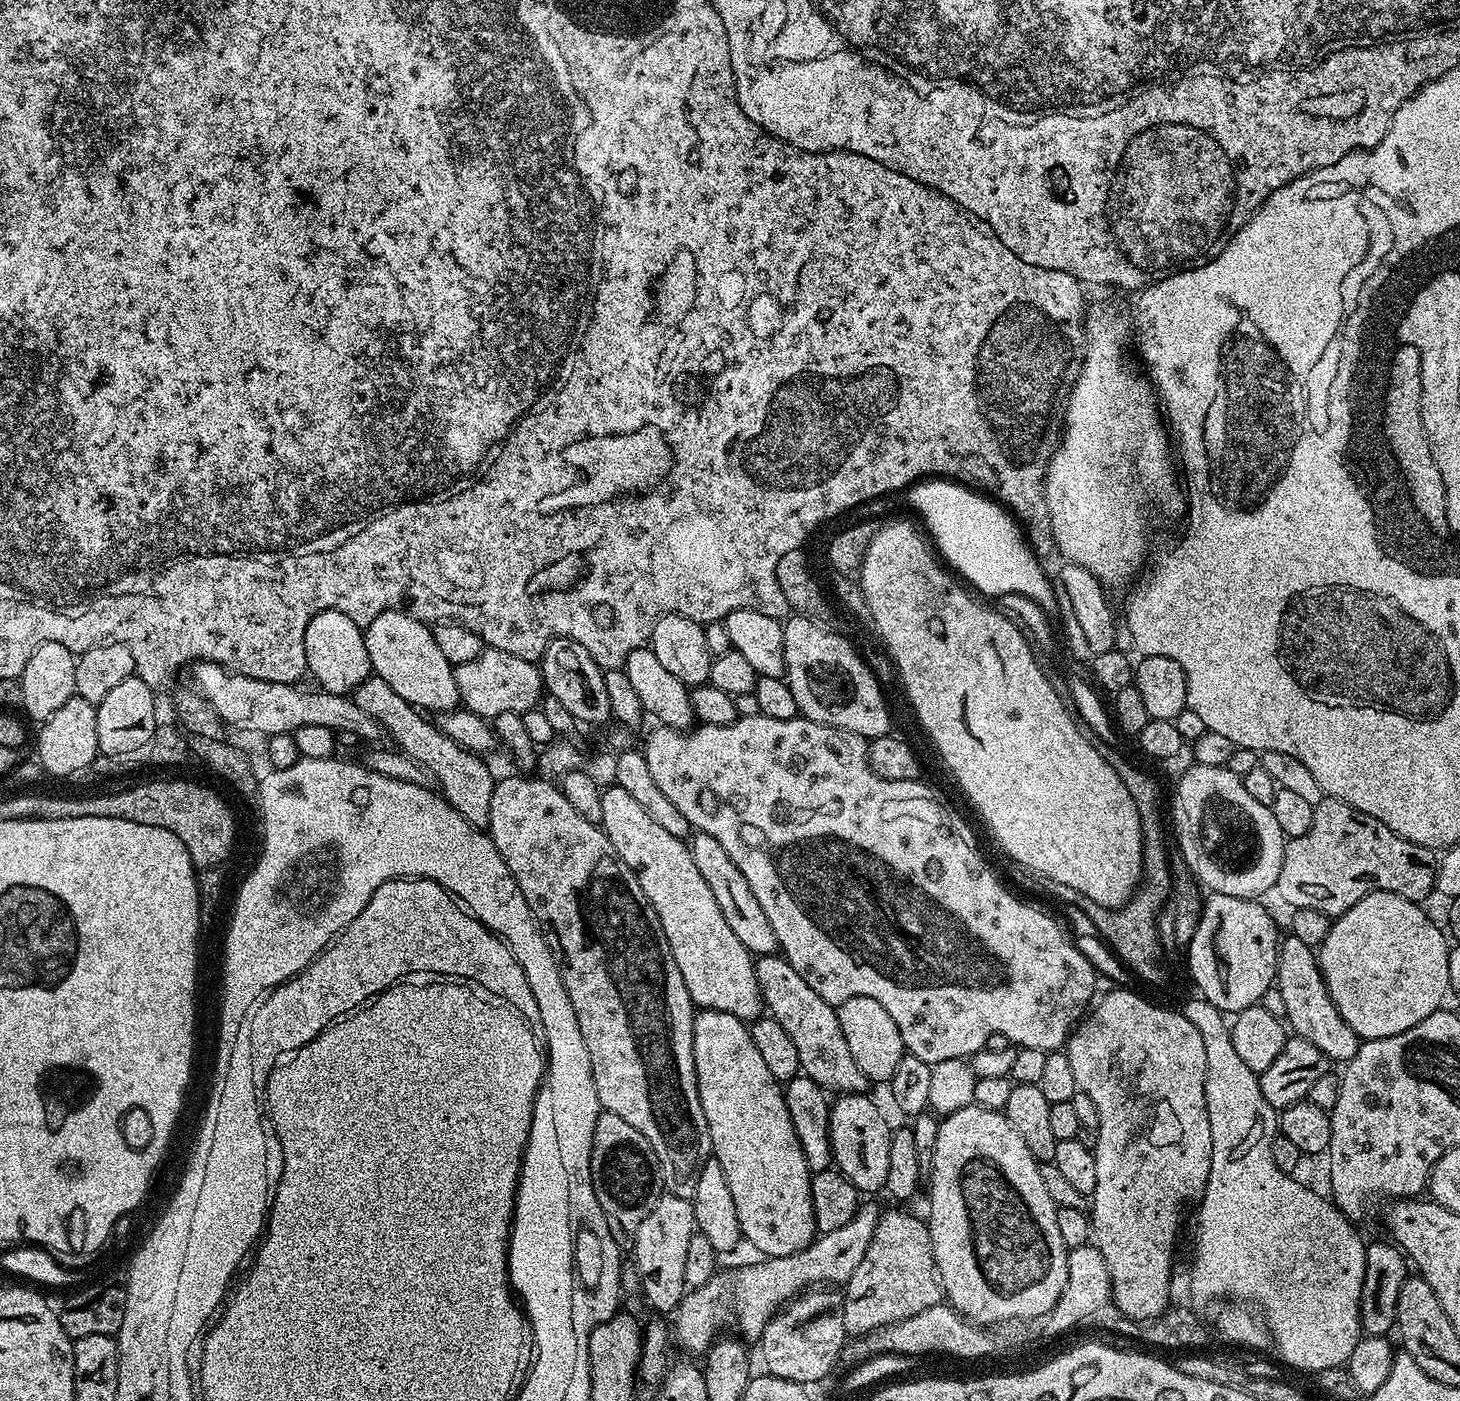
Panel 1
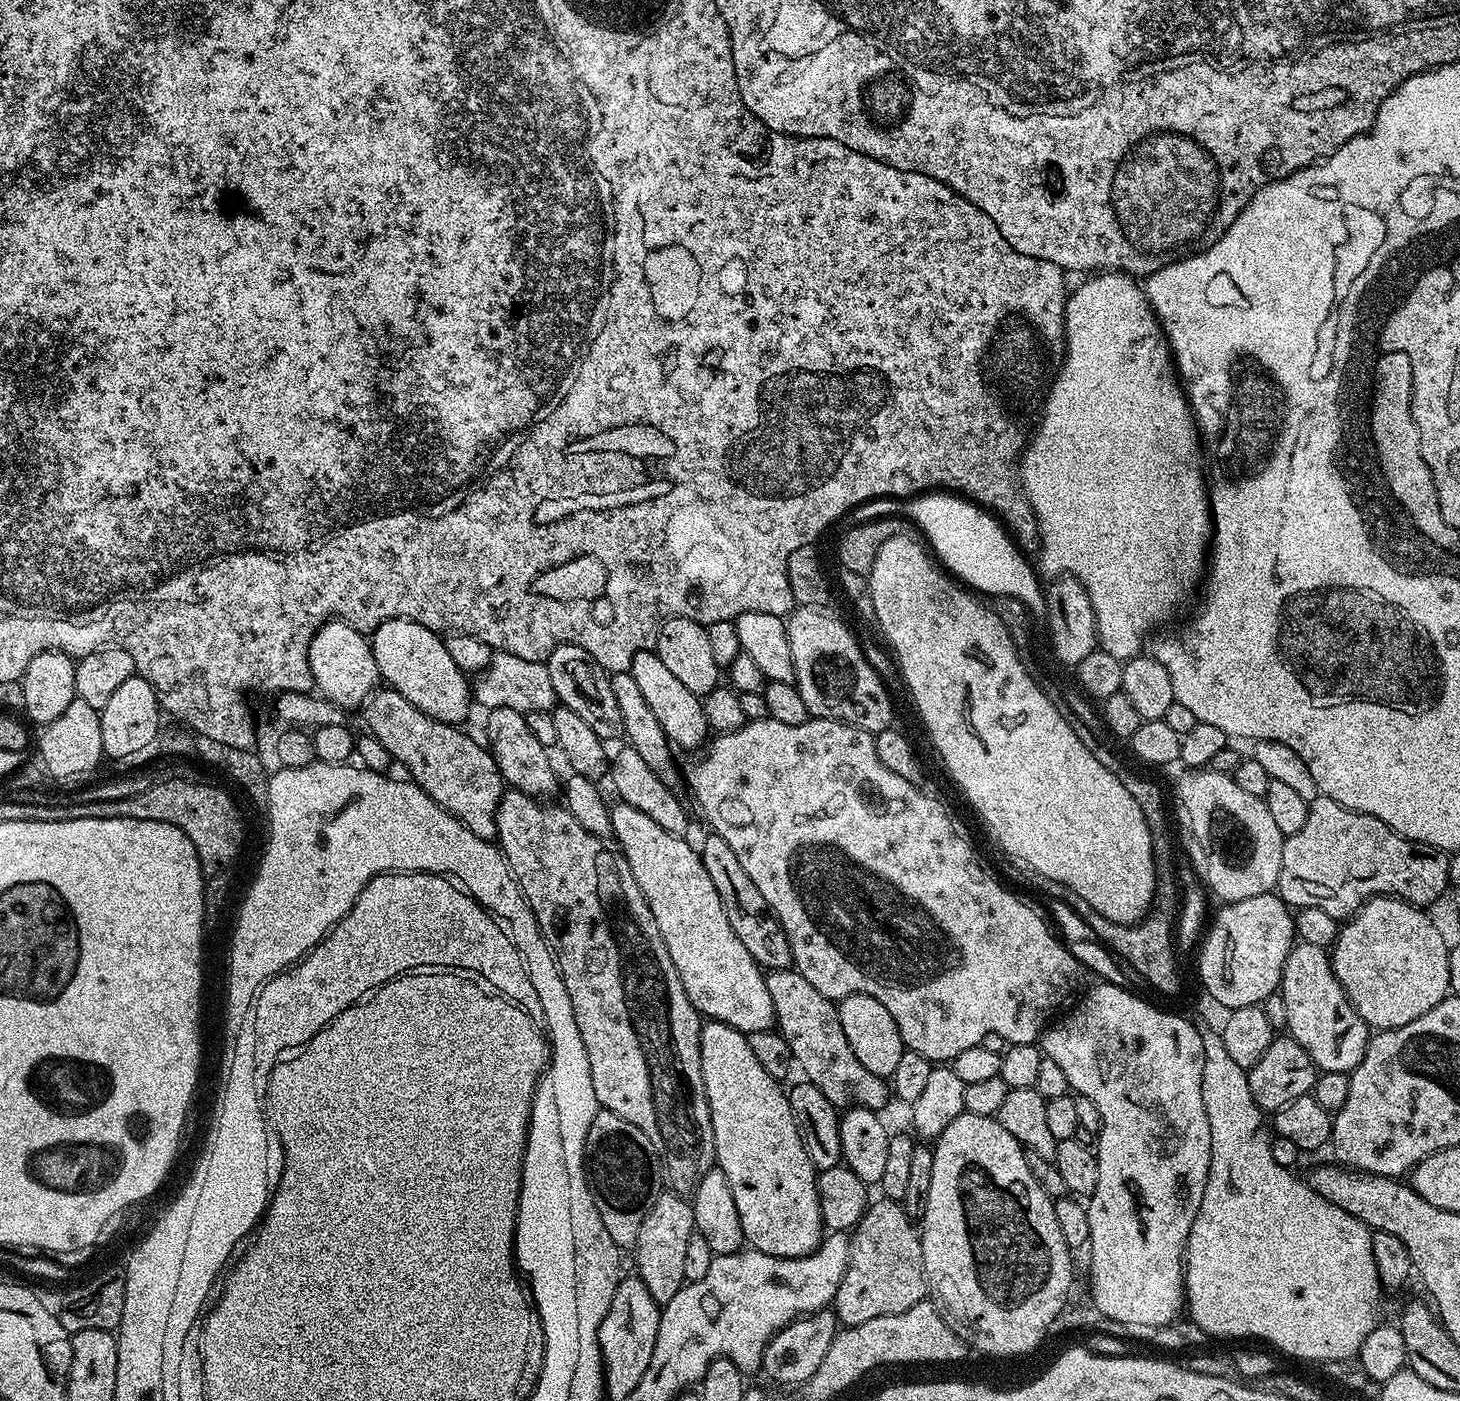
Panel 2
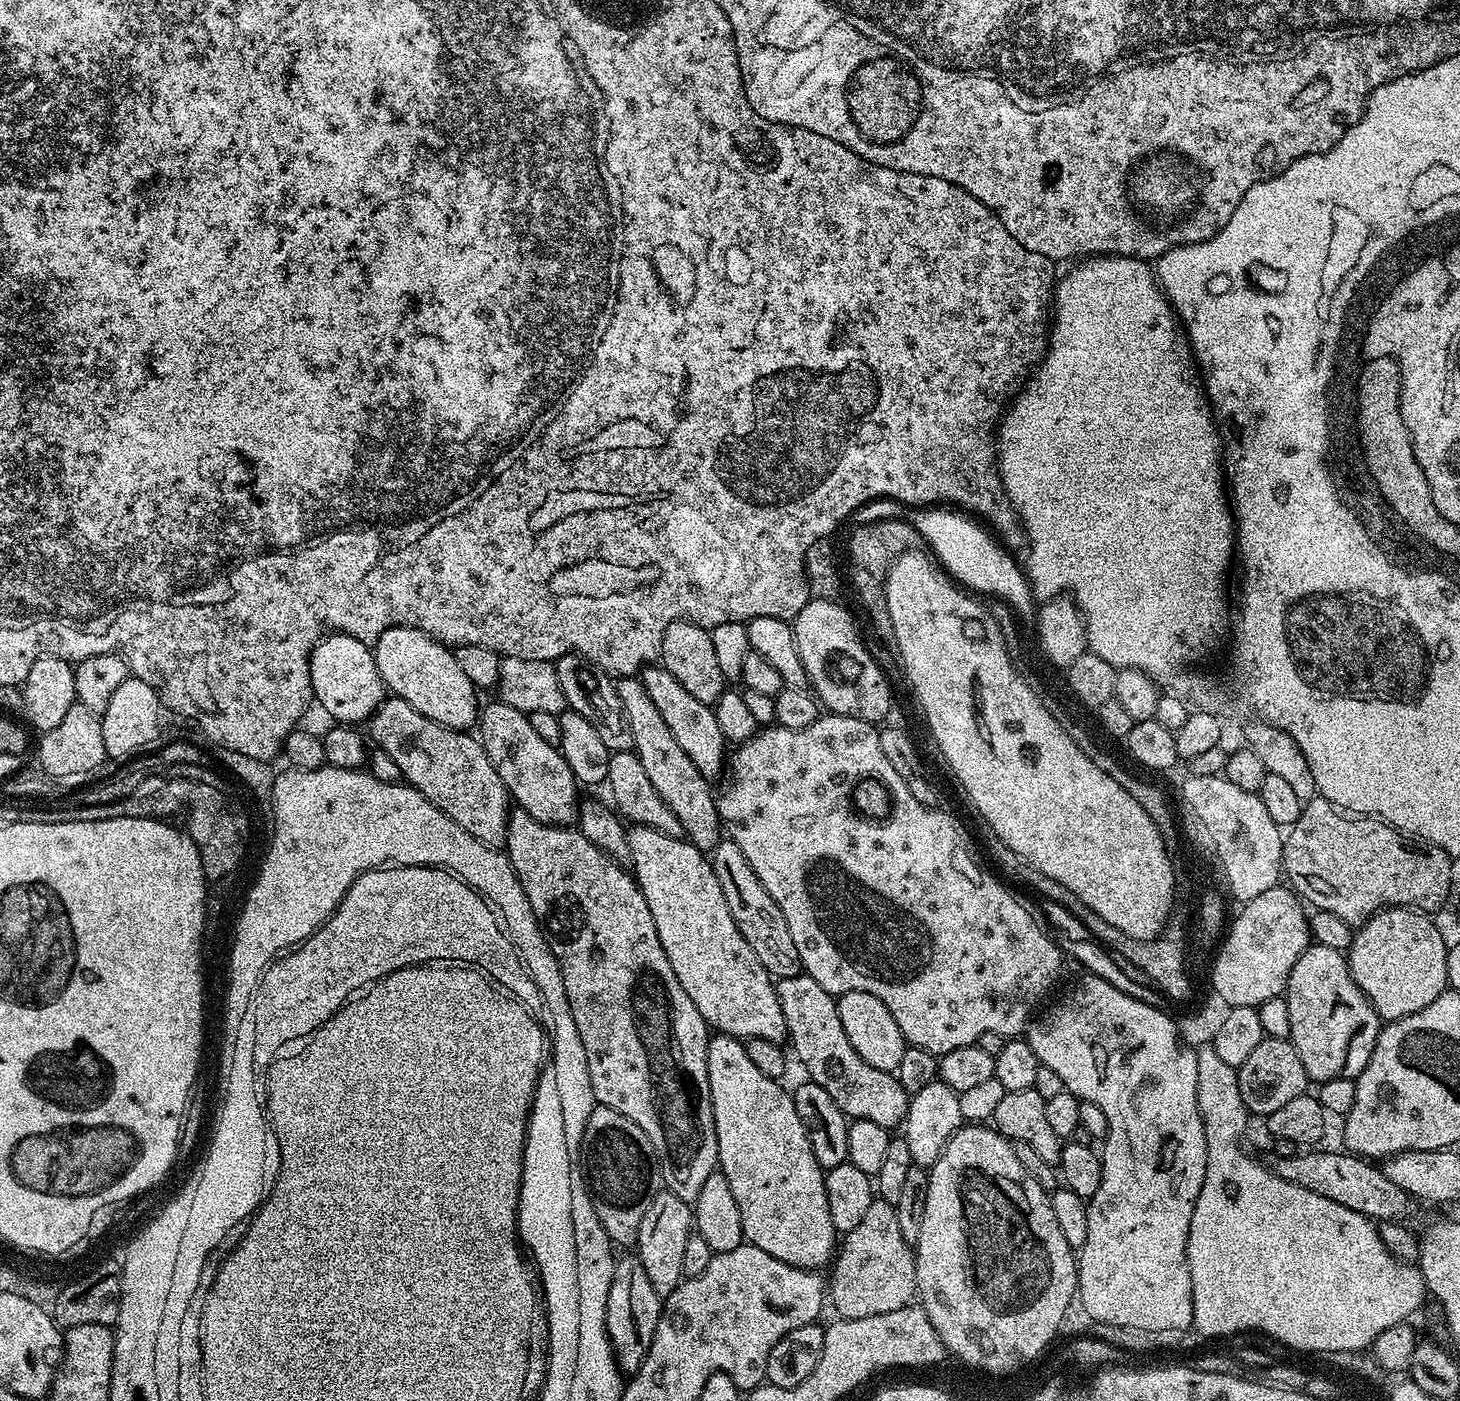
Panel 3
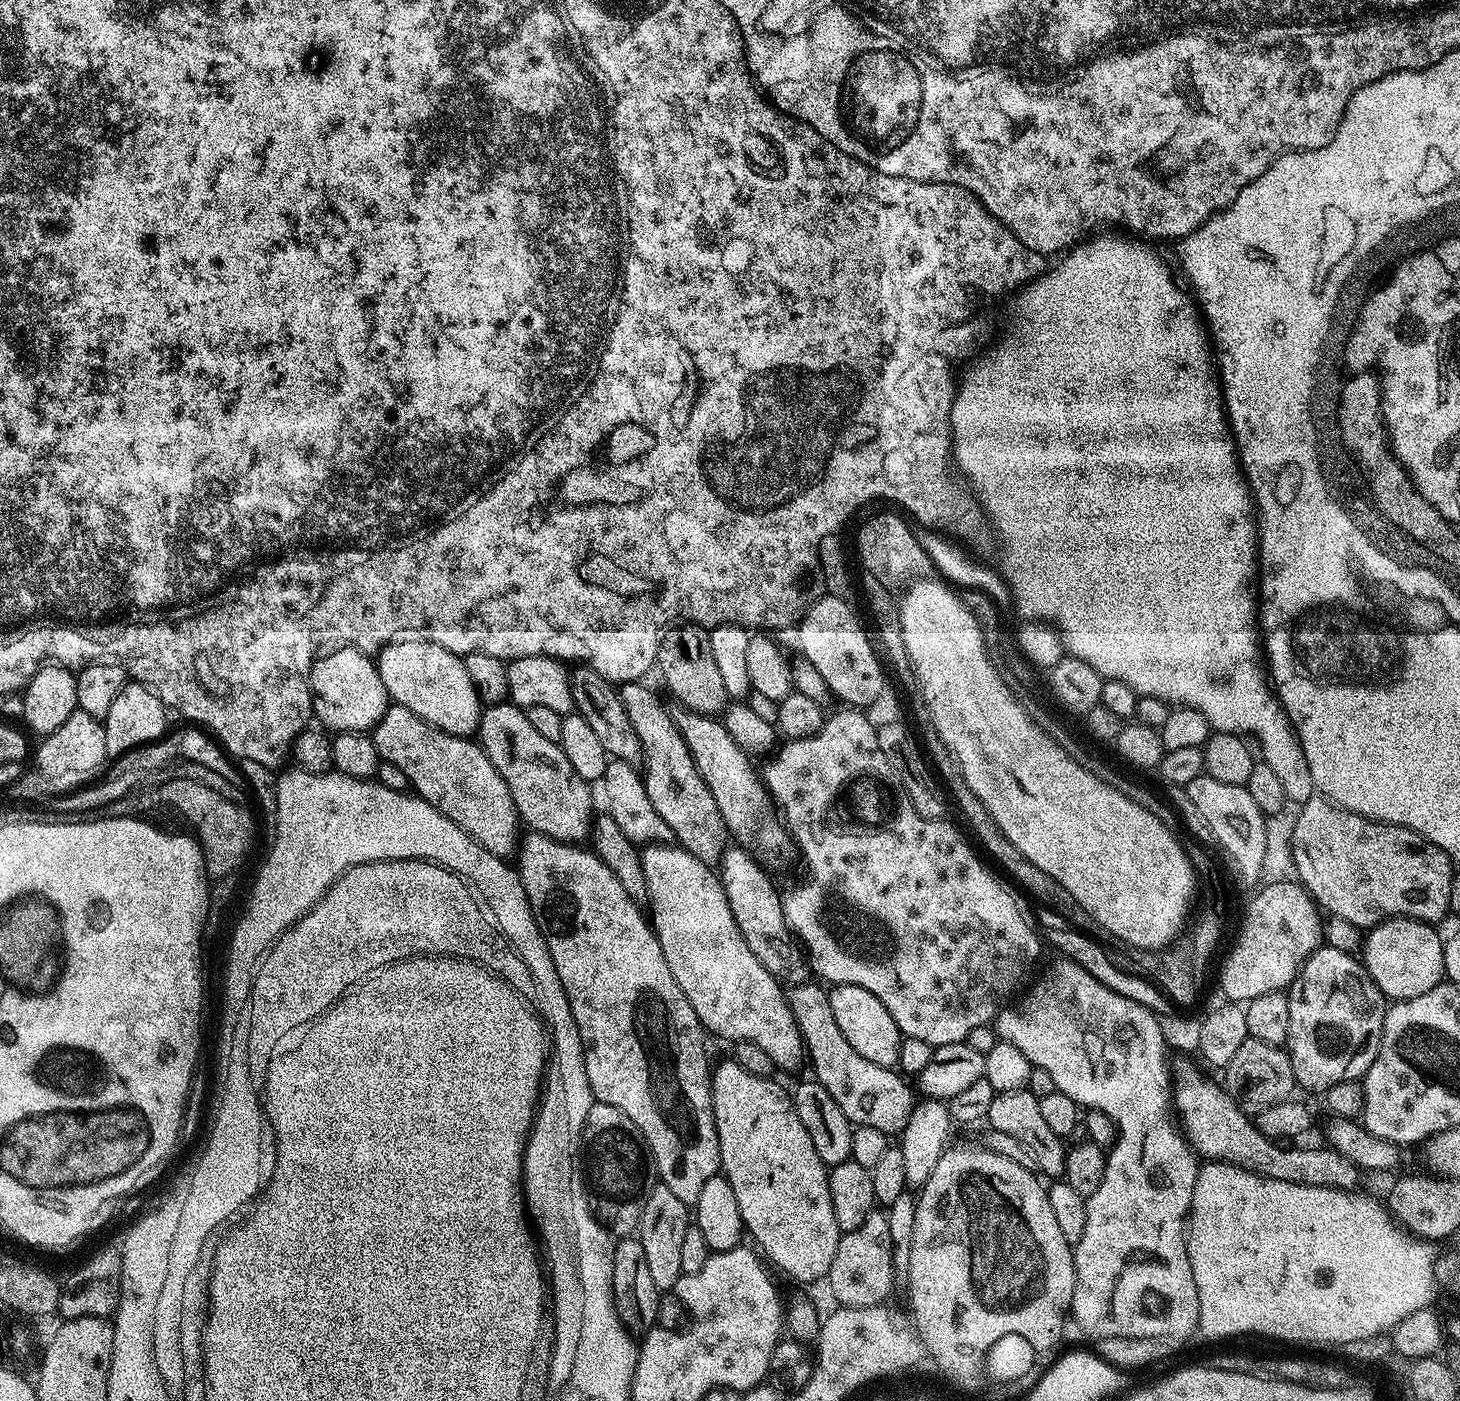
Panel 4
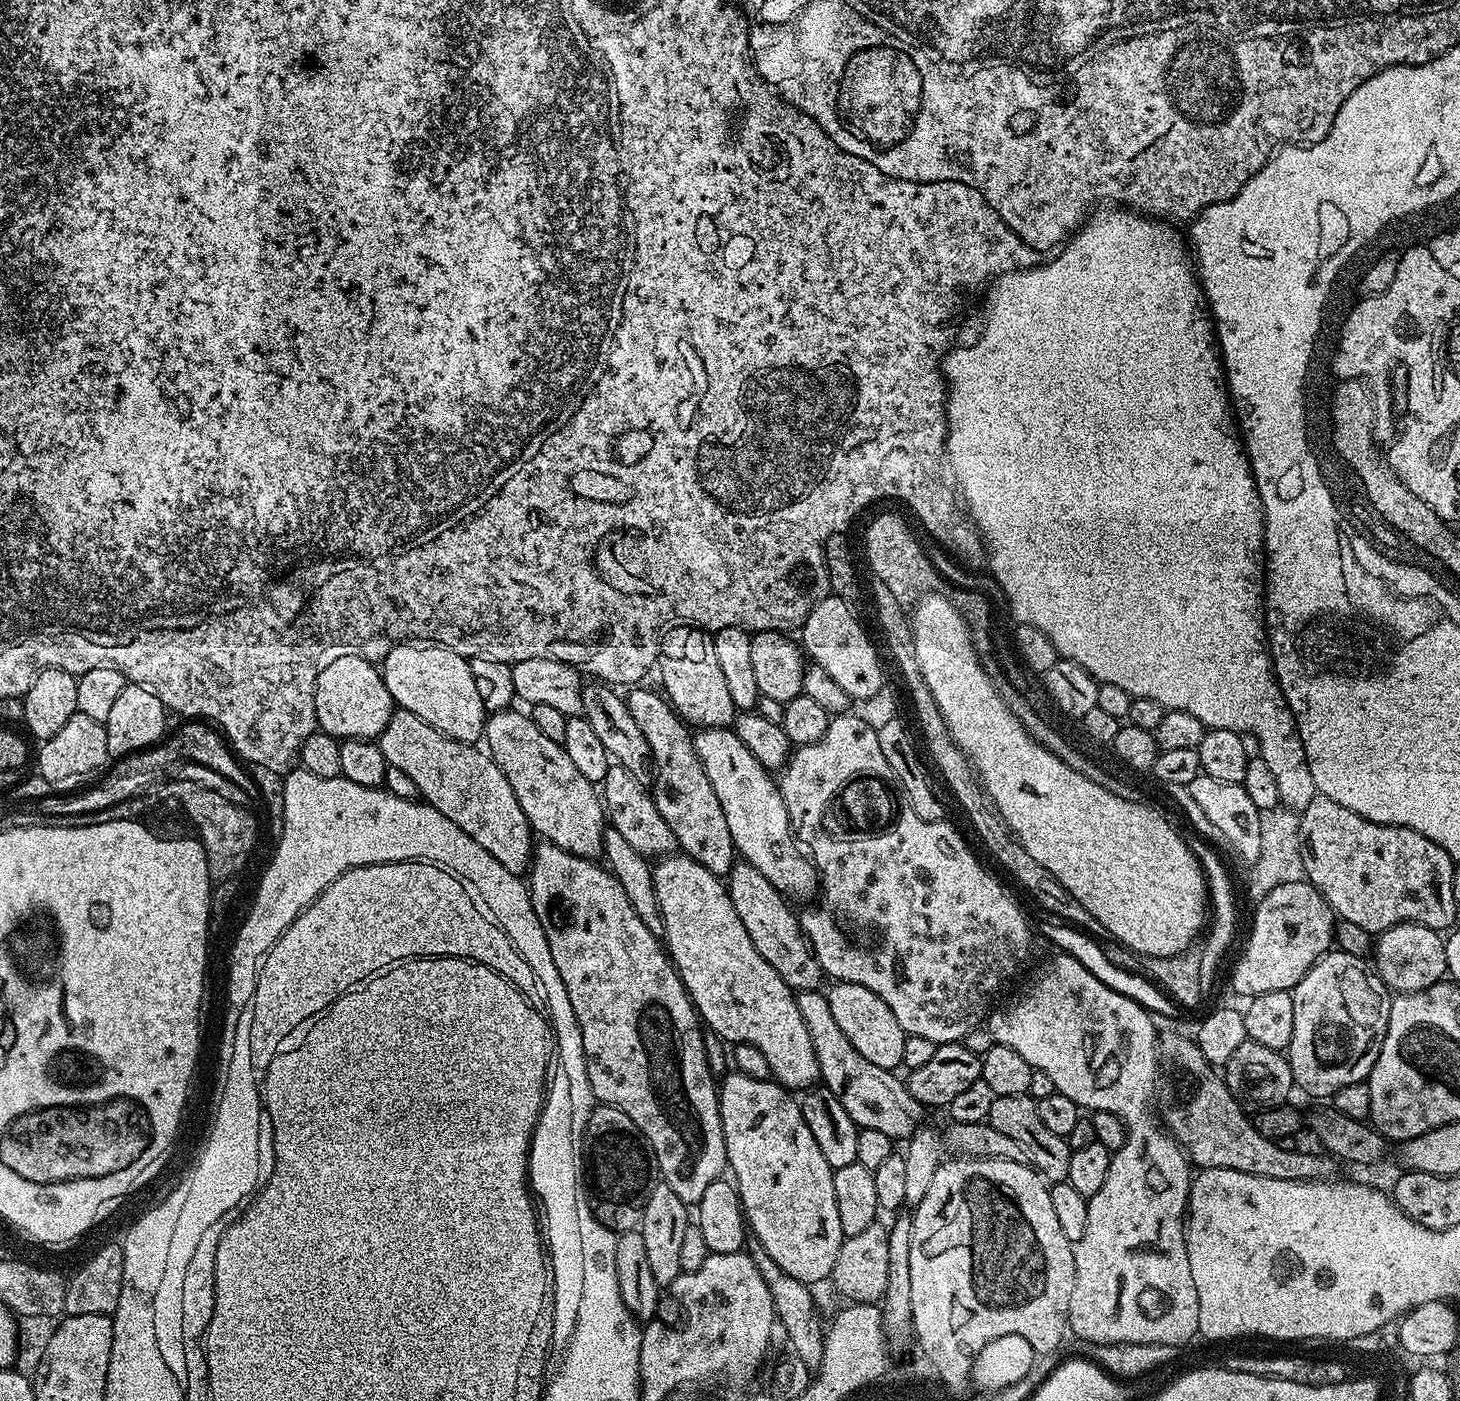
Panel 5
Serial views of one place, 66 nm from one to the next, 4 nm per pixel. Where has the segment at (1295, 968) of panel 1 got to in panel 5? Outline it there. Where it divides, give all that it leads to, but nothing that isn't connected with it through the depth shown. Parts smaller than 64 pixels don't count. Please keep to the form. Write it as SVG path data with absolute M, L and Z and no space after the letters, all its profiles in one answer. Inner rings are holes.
M1339 950L1324 953L1317 964L1310 966L1306 974L1290 989L1294 1002L1294 1034L1286 1049L1288 1065L1292 1067L1292 1078L1297 1089L1312 1096L1331 1098L1342 1086L1362 1084L1372 1072L1374 1062L1382 1050L1386 1030L1390 1022L1392 996L1384 981L1364 965L1358 956Z

